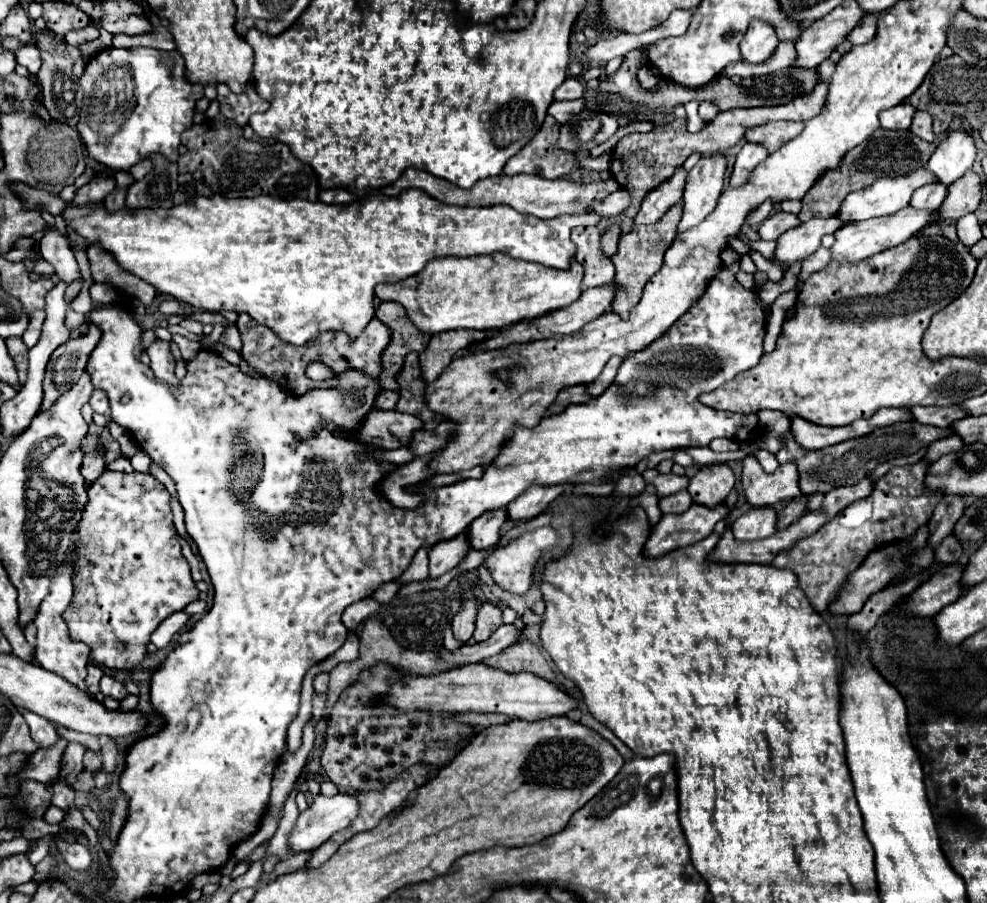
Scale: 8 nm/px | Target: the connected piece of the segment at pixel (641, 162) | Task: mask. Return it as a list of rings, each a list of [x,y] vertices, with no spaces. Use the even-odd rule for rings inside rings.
[[[819,81],[819,85],[815,85],[815,89],[803,97],[795,97],[793,101],[789,101],[787,105],[777,105],[777,107],[755,107],[755,109],[731,109],[731,111],[723,111],[719,113],[713,121],[709,121],[699,133],[689,133],[687,131],[687,121],[685,119],[673,119],[667,125],[657,125],[653,127],[653,131],[649,133],[633,133],[627,135],[619,141],[619,145],[613,149],[613,163],[611,163],[611,173],[613,177],[625,187],[631,189],[635,193],[635,197],[639,197],[639,201],[635,201],[635,205],[631,205],[631,209],[627,209],[627,217],[635,217],[635,213],[639,211],[641,199],[643,195],[657,187],[657,183],[667,181],[673,171],[691,155],[691,153],[701,153],[701,155],[715,155],[715,153],[723,153],[729,147],[737,145],[745,133],[753,127],[765,125],[769,121],[777,121],[777,119],[789,119],[789,121],[807,121],[815,115],[819,115],[823,111],[823,105],[827,103],[827,91],[829,85],[825,81]]]

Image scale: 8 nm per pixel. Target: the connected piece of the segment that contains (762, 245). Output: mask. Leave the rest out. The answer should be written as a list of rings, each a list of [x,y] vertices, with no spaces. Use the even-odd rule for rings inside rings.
[[[739,233],[739,239],[741,239],[741,241],[745,241],[747,245],[751,245],[751,249],[755,249],[755,251],[761,253],[766,259],[771,260],[772,263],[777,264],[784,272],[787,271],[787,265],[779,265],[779,263],[775,263],[775,261],[773,261],[773,255],[777,247],[776,241],[760,240],[752,242],[749,241],[749,239],[747,239],[743,233]]]

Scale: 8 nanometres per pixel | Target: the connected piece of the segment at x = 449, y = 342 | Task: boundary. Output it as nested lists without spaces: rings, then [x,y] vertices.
[[[447,331],[433,335],[427,349],[419,355],[423,381],[435,381],[435,377],[439,377],[451,359],[459,355],[459,349],[463,349],[463,345],[469,345],[471,341],[483,341],[483,337],[487,337],[483,331]]]

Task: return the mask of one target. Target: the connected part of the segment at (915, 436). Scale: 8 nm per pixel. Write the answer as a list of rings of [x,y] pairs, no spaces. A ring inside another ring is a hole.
[[[905,421],[905,423],[895,423],[891,427],[877,429],[865,437],[843,441],[839,445],[831,445],[831,447],[825,447],[819,451],[805,451],[805,449],[799,449],[799,445],[795,445],[793,441],[787,441],[787,449],[781,449],[777,453],[777,461],[779,463],[795,461],[797,471],[799,471],[801,493],[805,493],[805,495],[811,495],[817,491],[829,493],[831,489],[841,487],[841,485],[857,485],[879,463],[885,463],[885,461],[897,459],[897,457],[905,457],[905,455],[913,455],[919,449],[927,447],[931,441],[937,441],[947,435],[951,435],[949,429],[939,429],[939,427],[931,427],[931,425],[919,425],[919,423]]]

